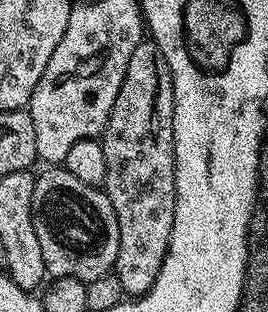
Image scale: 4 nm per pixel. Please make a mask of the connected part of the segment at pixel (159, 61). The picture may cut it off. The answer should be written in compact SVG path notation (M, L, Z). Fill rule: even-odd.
M144 40L141 44L137 44L137 48L133 48L129 68L125 68L125 80L121 84L121 92L117 92L117 100L113 100L113 108L109 112L109 120L103 129L101 141L107 173L103 186L109 204L113 204L119 229L119 247L113 272L117 280L121 280L124 295L138 296L153 288L153 280L157 280L157 272L161 272L161 264L169 248L169 236L173 232L175 211L173 80L169 72L169 64L165 64L165 56L161 56L161 48L157 48L155 42Z

